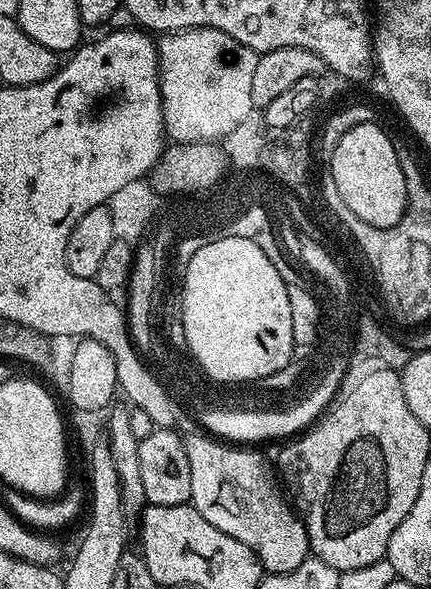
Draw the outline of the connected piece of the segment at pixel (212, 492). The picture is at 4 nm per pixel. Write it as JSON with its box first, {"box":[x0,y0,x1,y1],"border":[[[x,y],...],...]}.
{"box":[183,432,310,573],"border":[[[206,432],[186,434],[183,437],[183,446],[189,455],[189,475],[191,476],[190,504],[217,531],[245,543],[249,551],[257,555],[260,565],[267,573],[288,573],[297,567],[310,554],[307,528],[303,519],[293,508],[292,502],[285,496],[281,488],[280,478],[276,470],[258,453],[255,447],[236,447],[231,443],[224,443]]]}

